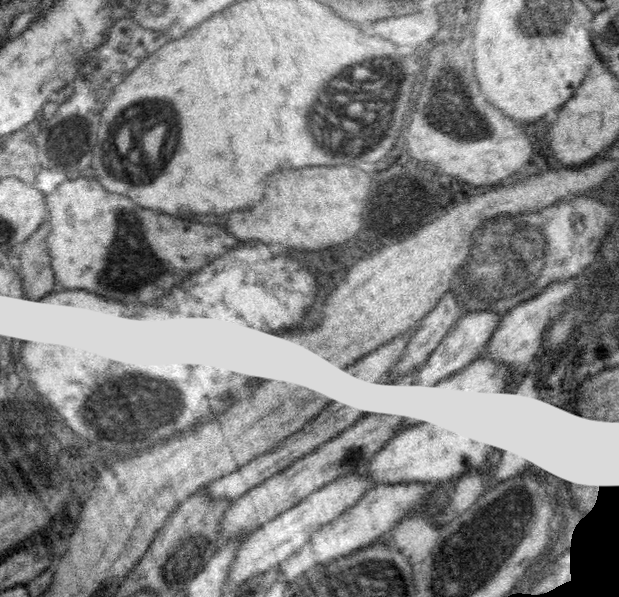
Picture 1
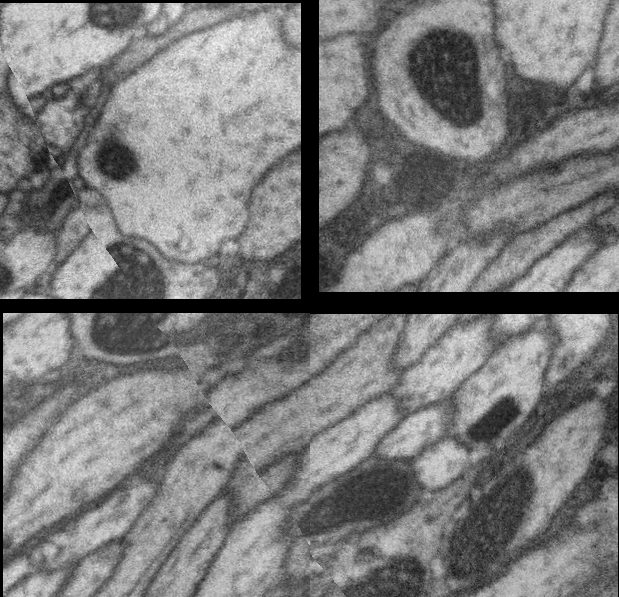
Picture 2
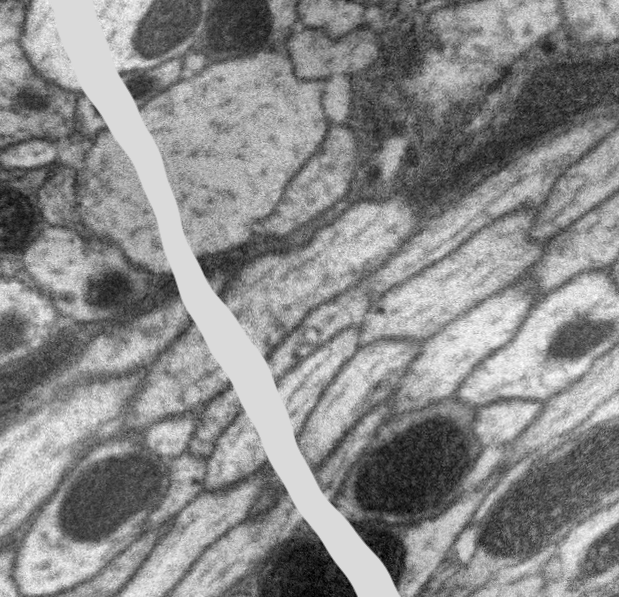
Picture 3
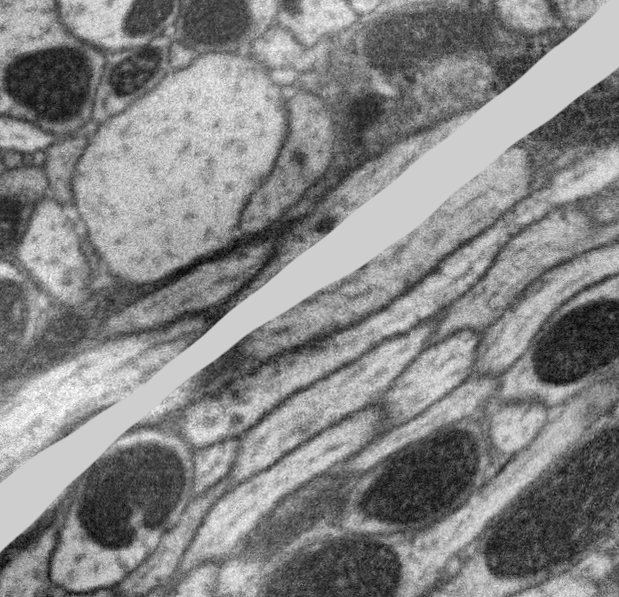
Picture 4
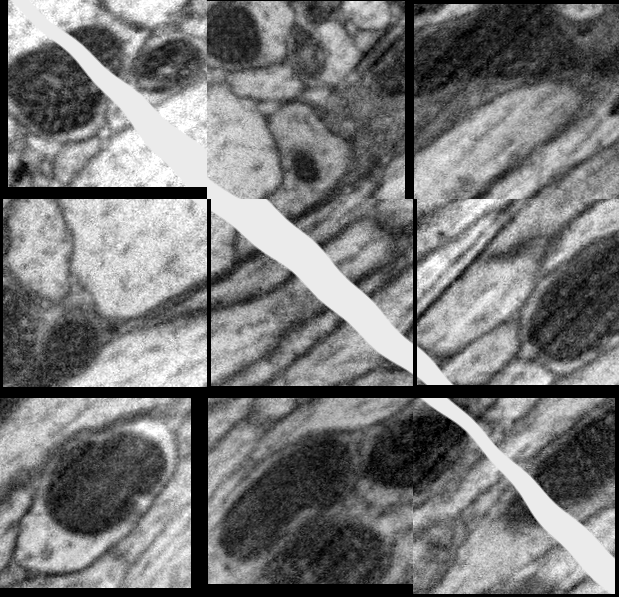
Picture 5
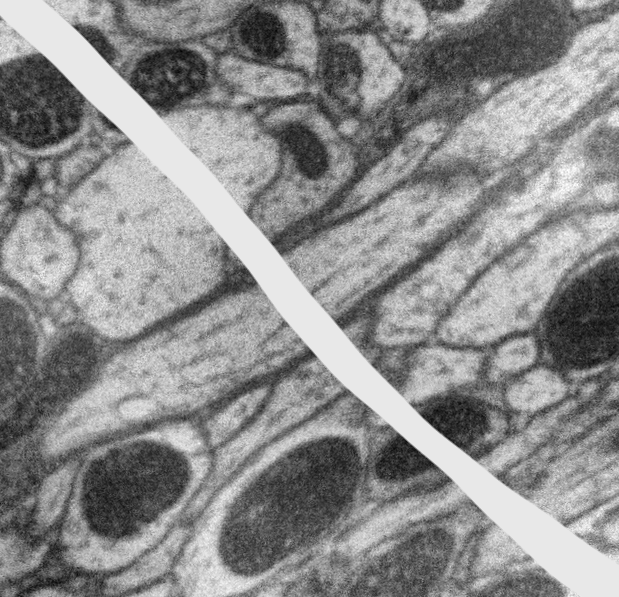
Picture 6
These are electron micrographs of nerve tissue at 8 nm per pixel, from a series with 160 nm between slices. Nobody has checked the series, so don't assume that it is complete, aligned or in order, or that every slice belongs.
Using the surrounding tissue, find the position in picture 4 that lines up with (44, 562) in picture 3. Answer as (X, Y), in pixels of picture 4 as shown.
(68, 561)

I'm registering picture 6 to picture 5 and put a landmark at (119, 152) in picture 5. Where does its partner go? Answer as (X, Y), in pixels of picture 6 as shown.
(110, 166)

